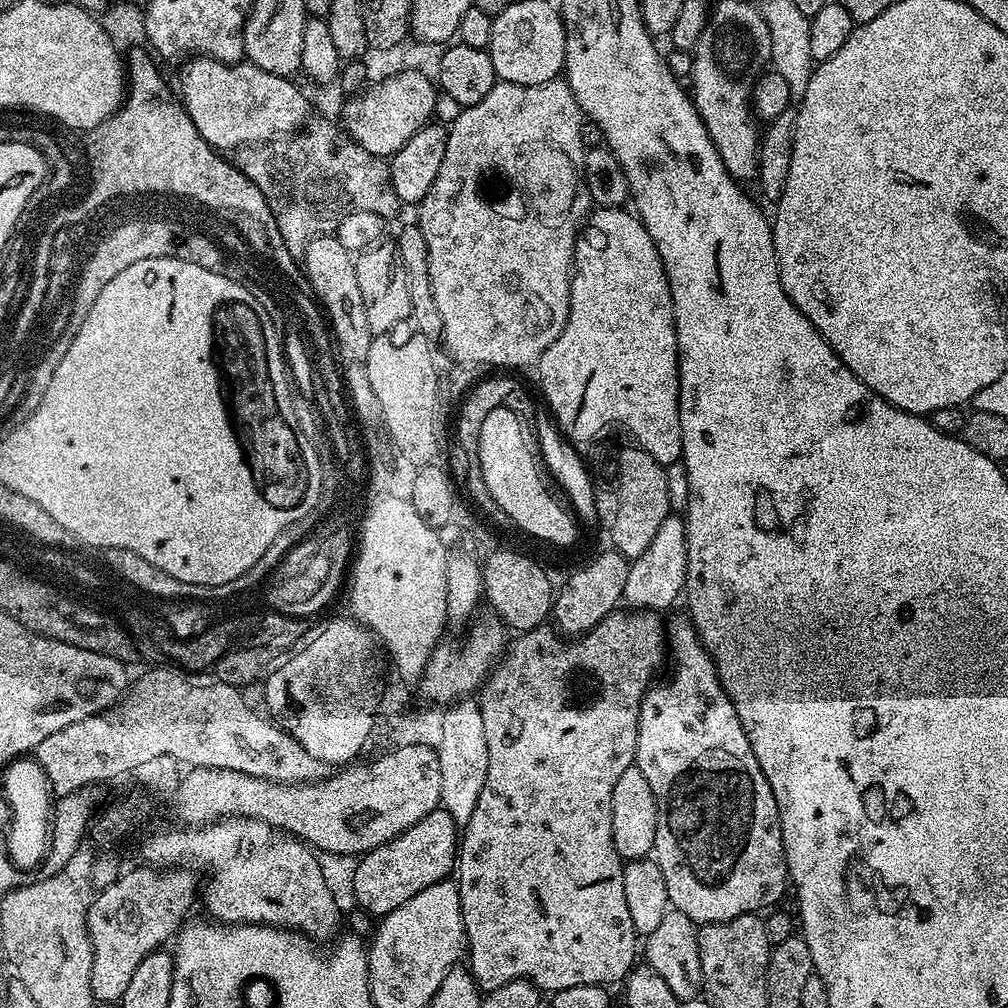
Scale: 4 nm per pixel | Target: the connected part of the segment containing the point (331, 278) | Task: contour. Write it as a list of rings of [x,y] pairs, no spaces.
[[[336,234],[314,237],[305,248],[302,269],[309,289],[322,305],[335,343],[345,352],[349,361],[364,361],[372,345],[374,334],[366,322],[366,306],[362,306],[362,290],[358,290],[358,274],[353,253]]]

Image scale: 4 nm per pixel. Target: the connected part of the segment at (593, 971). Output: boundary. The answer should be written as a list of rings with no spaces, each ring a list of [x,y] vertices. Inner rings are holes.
[[[652,610],[623,611],[611,612],[605,620],[598,622],[598,626],[575,638],[565,638],[552,626],[521,631],[516,636],[517,640],[507,645],[498,663],[488,673],[479,693],[486,746],[489,748],[489,769],[486,770],[486,782],[474,812],[468,824],[462,828],[458,840],[458,885],[466,958],[468,954],[466,964],[476,979],[477,988],[485,993],[498,990],[498,986],[506,986],[506,982],[515,980],[528,980],[544,994],[570,990],[570,986],[612,986],[615,980],[623,981],[637,963],[638,934],[634,930],[634,922],[630,922],[626,894],[622,891],[625,861],[620,859],[612,837],[612,795],[618,778],[633,767],[636,758],[640,707],[644,695],[657,679],[656,671],[663,666],[664,656],[666,660],[666,624]]]

